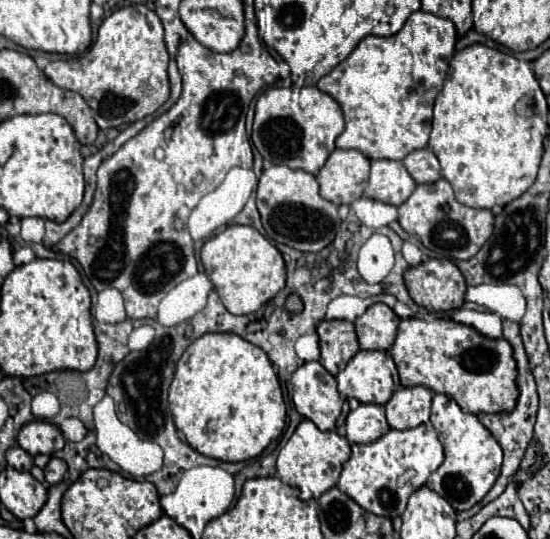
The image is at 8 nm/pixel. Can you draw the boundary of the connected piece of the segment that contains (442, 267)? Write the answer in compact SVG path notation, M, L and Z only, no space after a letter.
M430 258L426 262L422 262L420 266L408 268L404 274L406 280L406 288L412 296L412 300L418 306L424 306L430 312L448 312L448 310L458 310L464 304L464 296L466 296L466 280L462 276L462 272L450 262L450 260L438 260L438 258Z

